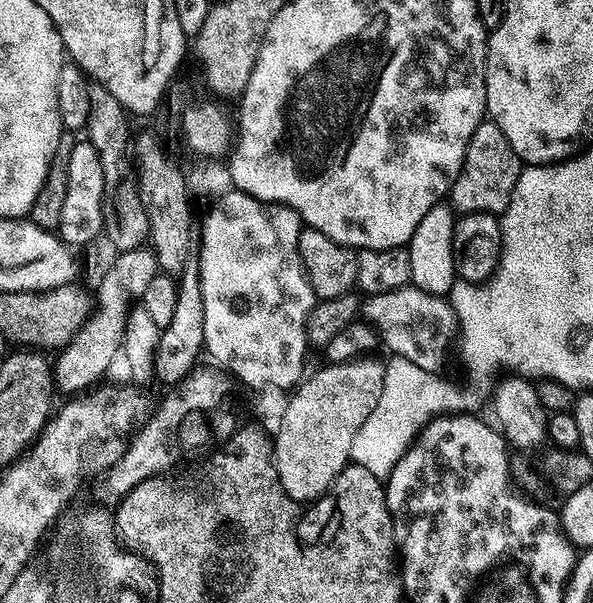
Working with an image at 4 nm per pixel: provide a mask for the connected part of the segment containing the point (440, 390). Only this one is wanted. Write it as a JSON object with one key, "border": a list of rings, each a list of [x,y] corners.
{"border":[[[392,356],[384,365],[382,398],[378,398],[378,406],[374,406],[370,418],[366,418],[358,434],[354,434],[354,442],[350,446],[351,463],[366,466],[374,478],[387,481],[394,466],[398,466],[420,431],[433,418],[445,414],[464,414],[475,409],[472,407],[476,404],[476,396],[470,389],[459,388],[441,376],[416,366],[405,356]]]}

